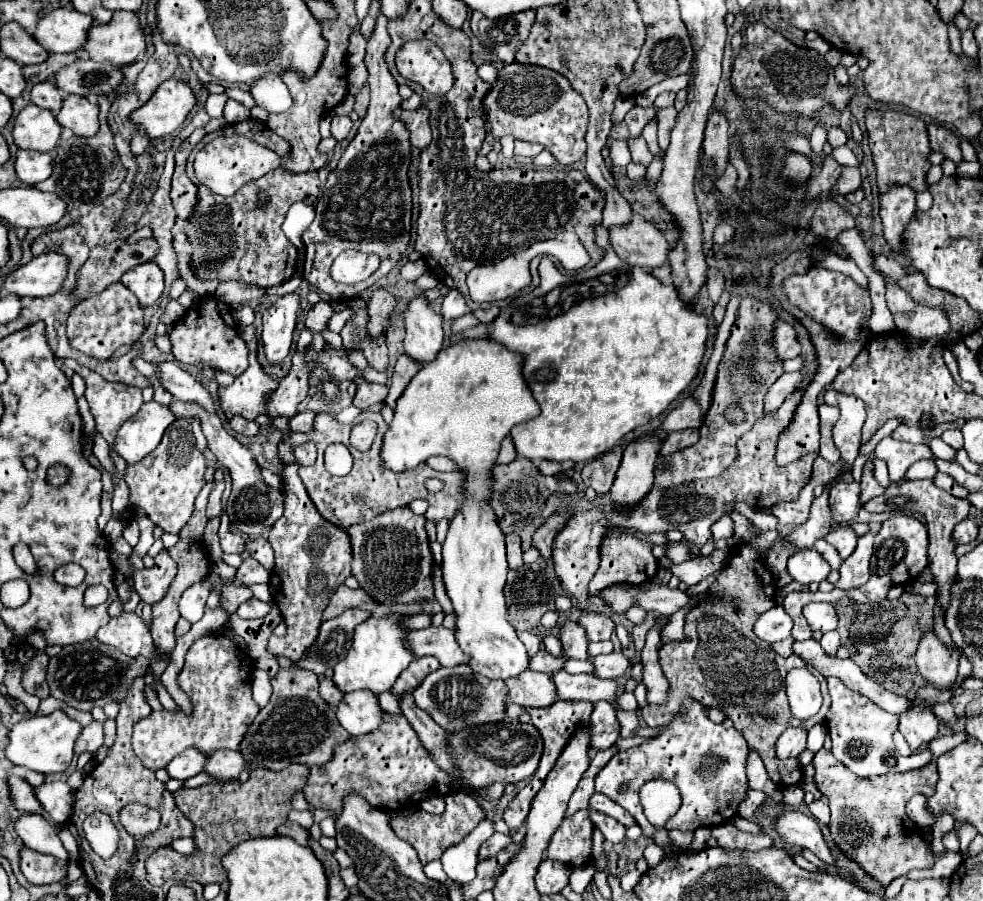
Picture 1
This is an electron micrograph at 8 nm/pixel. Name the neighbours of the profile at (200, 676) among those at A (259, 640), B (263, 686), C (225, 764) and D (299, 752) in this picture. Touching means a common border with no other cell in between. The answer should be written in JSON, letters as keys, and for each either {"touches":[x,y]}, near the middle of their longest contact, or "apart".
{"A":{"touches":[252,659]},"B":{"touches":[252,692]},"C":{"touches":[223,748]},"D":{"touches":[248,728]}}

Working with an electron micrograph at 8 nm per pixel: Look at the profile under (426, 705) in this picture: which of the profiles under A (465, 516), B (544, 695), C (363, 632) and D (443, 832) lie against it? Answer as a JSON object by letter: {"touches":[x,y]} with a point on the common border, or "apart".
{"A":{"touches":[483,674]},"B":{"touches":[508,689]},"C":"apart","D":"apart"}

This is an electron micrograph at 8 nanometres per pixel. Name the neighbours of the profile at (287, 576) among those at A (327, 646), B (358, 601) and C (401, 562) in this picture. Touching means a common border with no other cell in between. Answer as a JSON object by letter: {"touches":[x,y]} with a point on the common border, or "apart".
{"A":{"touches":[313,643]},"B":{"touches":[329,599]},"C":{"touches":[351,550]}}

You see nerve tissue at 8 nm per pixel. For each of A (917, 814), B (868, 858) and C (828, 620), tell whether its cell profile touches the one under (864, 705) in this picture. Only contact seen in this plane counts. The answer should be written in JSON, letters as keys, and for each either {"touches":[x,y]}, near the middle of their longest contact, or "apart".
{"A":"apart","B":{"touches":[875,775]},"C":"apart"}

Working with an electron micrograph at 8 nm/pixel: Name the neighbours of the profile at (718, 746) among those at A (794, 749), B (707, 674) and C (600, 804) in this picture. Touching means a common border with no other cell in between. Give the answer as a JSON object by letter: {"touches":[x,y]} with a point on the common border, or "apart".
{"A":"apart","B":{"touches":[683,708]},"C":{"touches":[619,804]}}

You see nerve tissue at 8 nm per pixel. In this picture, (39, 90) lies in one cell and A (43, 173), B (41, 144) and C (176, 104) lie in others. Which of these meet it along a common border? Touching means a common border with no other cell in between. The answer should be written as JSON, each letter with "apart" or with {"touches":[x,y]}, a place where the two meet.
{"A":"apart","B":{"touches":[43,108]},"C":"apart"}

